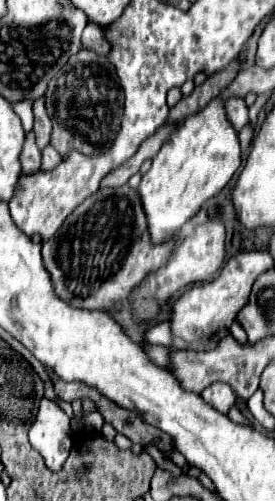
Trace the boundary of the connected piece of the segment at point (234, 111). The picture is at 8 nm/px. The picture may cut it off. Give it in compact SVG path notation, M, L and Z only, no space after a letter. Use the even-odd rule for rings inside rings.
M229 98L229 102L225 102L227 108L227 116L233 124L233 128L239 132L245 124L247 124L247 106L243 98Z

